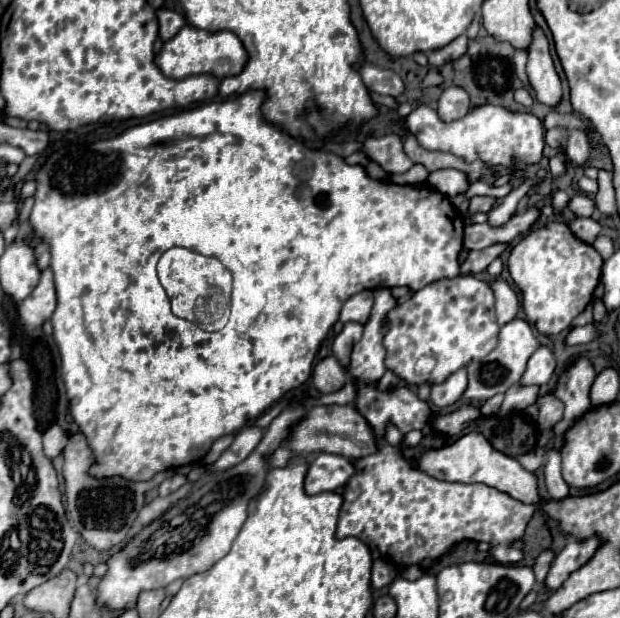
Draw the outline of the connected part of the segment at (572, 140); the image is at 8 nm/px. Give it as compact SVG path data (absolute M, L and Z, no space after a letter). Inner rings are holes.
M572 129L568 133L566 157L576 165L584 165L588 161L588 137L582 129Z

